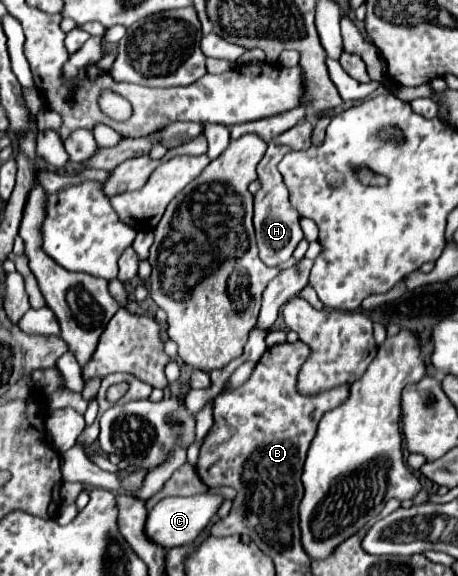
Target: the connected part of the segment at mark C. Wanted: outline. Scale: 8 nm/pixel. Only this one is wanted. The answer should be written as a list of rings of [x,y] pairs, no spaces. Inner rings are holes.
[[[208,493],[192,495],[192,497],[166,497],[166,499],[158,501],[148,511],[148,515],[146,515],[146,537],[164,549],[190,545],[190,543],[194,543],[196,535],[200,535],[200,531],[216,515],[220,503],[222,503],[222,497],[208,495]]]

